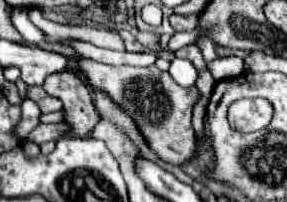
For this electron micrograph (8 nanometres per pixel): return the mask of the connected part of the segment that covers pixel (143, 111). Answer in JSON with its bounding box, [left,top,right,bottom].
[67,58,199,166]

